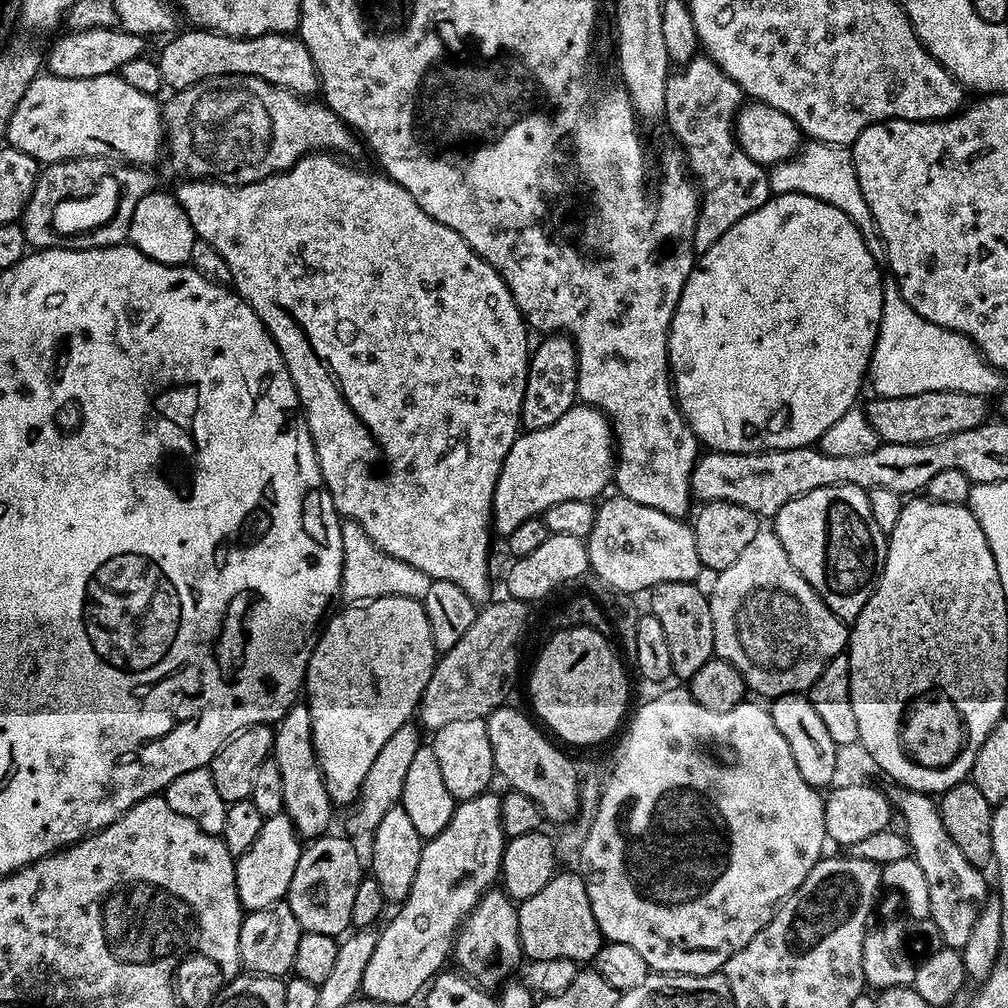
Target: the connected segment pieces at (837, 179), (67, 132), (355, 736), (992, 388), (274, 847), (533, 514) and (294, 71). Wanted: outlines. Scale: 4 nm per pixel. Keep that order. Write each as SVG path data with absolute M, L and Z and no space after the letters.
M819 142L805 143L795 155L771 165L768 172L768 187L776 194L797 192L813 196L842 210L858 226L866 242L866 250L870 250L870 254L876 261L887 261L888 251L884 239L880 237L874 218L870 214L870 206L866 206L866 198L862 198L862 190L858 186L858 174L854 170L852 154L847 147Z
M37 74L32 77L26 94L22 94L22 102L18 102L18 110L14 110L10 118L6 140L11 147L17 148L22 154L30 154L30 158L41 165L56 164L59 160L81 160L83 156L121 156L124 160L137 160L144 164L155 158L165 132L162 108L157 97L134 90L134 86L130 86L130 82L126 82L119 74L94 78Z
M379 597L377 600L367 601L359 606L348 606L345 608L345 612L338 613L332 621L329 619L323 625L316 643L312 645L312 656L308 659L308 674L306 677L306 696L308 692L306 703L310 710L314 750L318 758L318 766L322 770L322 778L324 779L328 796L332 799L333 805L336 806L340 806L340 804L355 805L356 797L360 794L362 778L366 778L366 773L370 771L374 758L378 758L378 750L382 750L382 746L386 746L386 741L390 739L390 734L394 734L394 730L398 730L398 726L409 723L413 719L420 700L424 696L426 682L430 682L430 674L435 670L438 659L436 647L430 638L430 622L426 622L426 610L421 601L411 600L408 597Z
M888 274L882 279L880 332L876 335L872 360L868 363L867 379L870 381L870 388L872 384L873 393L886 398L902 398L927 392L961 392L988 398L991 397L991 392L999 393L1001 391L999 388L1003 386L1005 377L980 355L976 345L964 333L951 332L949 328L932 324L916 313L901 298L900 287L896 284L895 276Z
M284 812L267 817L258 838L254 838L248 850L235 857L236 889L241 909L255 910L281 903L288 895L290 878L294 878L301 851L302 840L290 818Z
M573 406L554 422L554 426L546 426L542 430L521 431L517 435L514 446L510 446L510 454L502 462L502 470L498 474L498 482L492 499L492 519L495 531L501 537L508 537L510 530L522 526L522 522L539 517L554 502L570 502L571 500L595 501L595 496L614 480L614 433L609 417L595 406Z
M191 30L181 36L173 35L168 45L158 55L160 73L164 79L163 87L179 90L194 86L204 78L237 78L256 76L289 92L311 97L318 88L316 67L306 50L306 46L292 34L273 34L270 36L226 36L222 32Z

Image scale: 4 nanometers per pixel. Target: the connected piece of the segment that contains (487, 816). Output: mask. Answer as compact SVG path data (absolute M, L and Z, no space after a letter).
M489 790L480 796L459 801L450 822L446 822L446 830L431 837L421 847L418 874L414 874L410 894L397 907L400 909L397 910L396 917L384 929L379 929L376 937L374 954L370 954L370 962L362 978L362 992L367 999L396 1006L414 999L418 994L420 996L429 981L445 967L444 959L447 956L449 959L453 951L461 923L468 919L480 897L495 885L492 883L497 883L506 837L504 828L500 825L500 796L494 793L495 791Z

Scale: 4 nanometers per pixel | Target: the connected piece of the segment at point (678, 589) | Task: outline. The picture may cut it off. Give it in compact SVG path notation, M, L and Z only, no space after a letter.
M666 582L651 589L652 608L650 614L658 618L662 630L666 630L666 642L670 646L670 666L677 681L687 682L708 660L713 659L714 618L710 610L710 599L702 595L693 582Z

